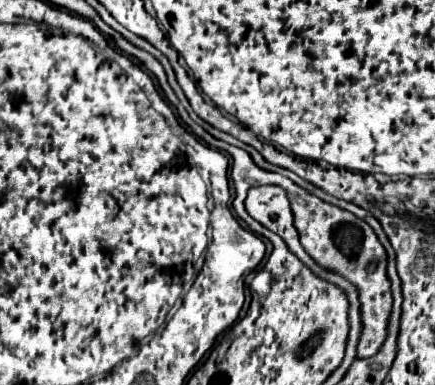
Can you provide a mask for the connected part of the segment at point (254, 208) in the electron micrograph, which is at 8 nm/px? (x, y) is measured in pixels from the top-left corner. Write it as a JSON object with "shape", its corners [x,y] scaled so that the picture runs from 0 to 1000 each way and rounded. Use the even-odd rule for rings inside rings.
{"shape":[[[595,483],[595,488],[577,488],[572,504],[568,504],[568,519],[563,519],[563,540],[568,540],[568,551],[572,551],[591,577],[600,577],[600,582],[605,582],[609,592],[618,592],[623,603],[641,608],[641,613],[660,629],[664,649],[669,649],[674,660],[683,660],[733,722],[756,727],[756,732],[775,738],[779,748],[789,748],[789,758],[798,764],[802,790],[807,790],[807,800],[802,800],[802,847],[807,847],[807,857],[802,857],[798,914],[793,914],[793,930],[789,930],[784,945],[807,951],[807,940],[821,930],[821,888],[825,888],[825,868],[830,868],[830,784],[825,784],[825,758],[821,758],[821,748],[816,748],[802,727],[793,727],[789,717],[779,717],[779,712],[770,712],[770,706],[761,706],[761,701],[743,701],[743,691],[733,691],[733,686],[697,649],[697,639],[692,639],[692,629],[687,629],[687,608],[678,603],[678,587],[674,587],[674,551],[669,551],[669,535],[664,535],[664,519],[660,519],[660,499],[655,499],[646,483]]]}

